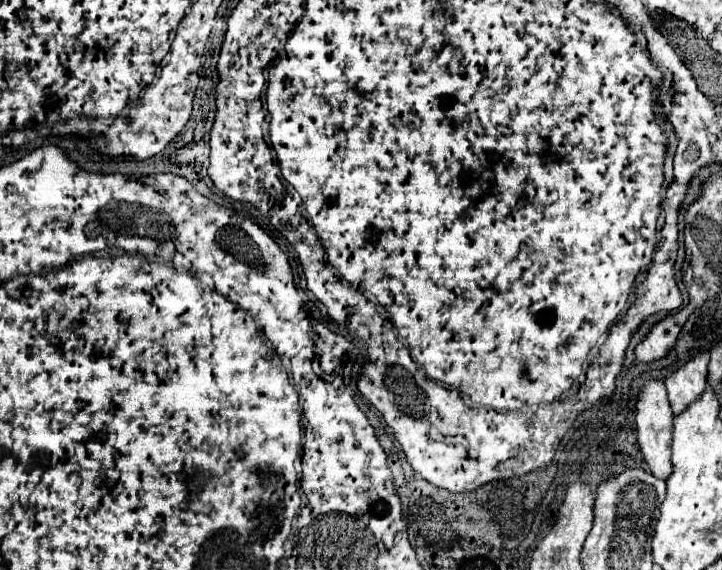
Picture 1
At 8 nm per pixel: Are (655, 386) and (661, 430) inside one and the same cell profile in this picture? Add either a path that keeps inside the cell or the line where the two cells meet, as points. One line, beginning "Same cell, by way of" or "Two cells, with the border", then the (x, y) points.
Same cell, by way of (655, 419)

